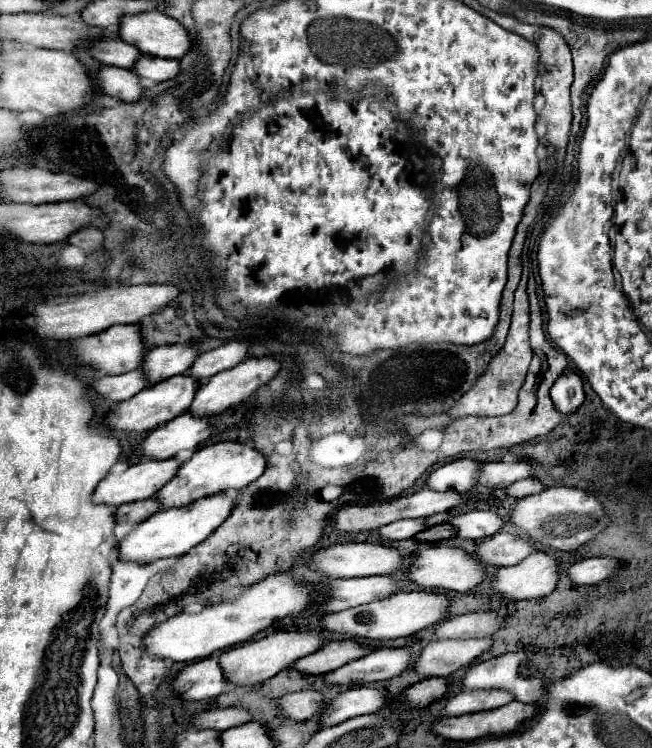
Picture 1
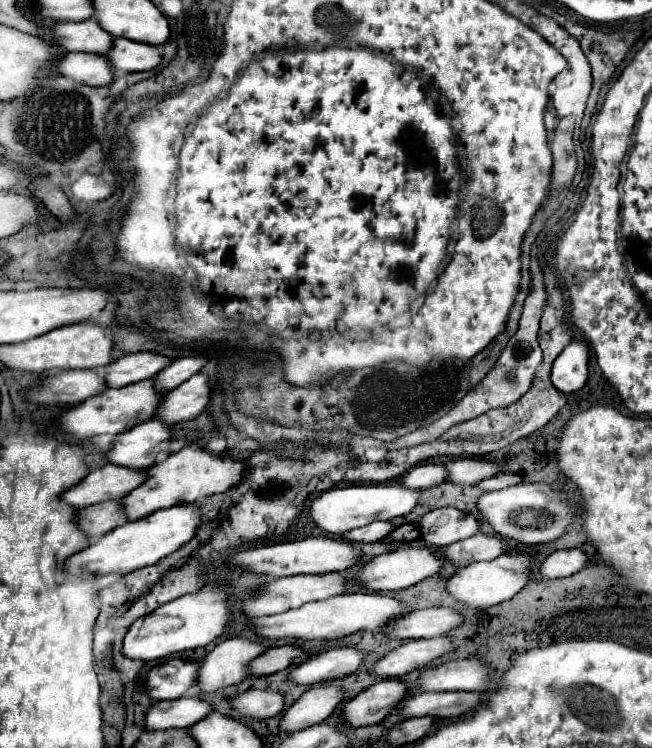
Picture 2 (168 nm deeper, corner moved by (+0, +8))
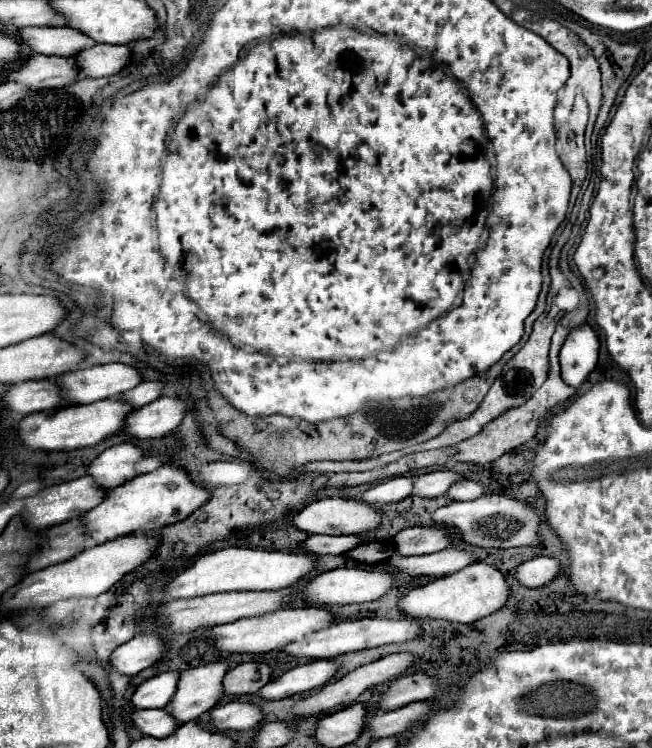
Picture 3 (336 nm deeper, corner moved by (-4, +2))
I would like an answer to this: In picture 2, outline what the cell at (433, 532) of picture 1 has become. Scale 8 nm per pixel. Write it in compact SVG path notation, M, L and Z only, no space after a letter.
M406 523L406 525L400 525L396 527L388 537L384 537L384 543L410 543L410 541L416 541L420 539L420 531L418 531L418 525L414 523Z

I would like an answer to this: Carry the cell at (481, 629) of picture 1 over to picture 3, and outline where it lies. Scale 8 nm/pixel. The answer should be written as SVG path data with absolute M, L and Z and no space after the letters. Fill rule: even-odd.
M356 619L356 621L342 621L326 631L314 633L306 639L300 639L296 643L286 645L282 651L294 657L308 657L308 659L334 659L338 655L350 653L350 651L360 651L360 649L370 649L370 647L380 647L382 643L406 643L416 639L420 633L420 623L416 619ZM376 643L376 645L372 645Z

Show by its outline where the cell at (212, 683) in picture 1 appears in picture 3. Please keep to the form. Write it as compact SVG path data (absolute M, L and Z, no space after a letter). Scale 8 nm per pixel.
M166 671L166 673L160 673L160 675L144 681L132 695L132 703L138 709L166 707L176 693L178 679L180 679L180 671Z

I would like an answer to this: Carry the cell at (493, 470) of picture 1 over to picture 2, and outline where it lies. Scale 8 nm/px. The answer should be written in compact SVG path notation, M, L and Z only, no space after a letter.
M456 459L452 463L446 463L446 473L446 481L452 481L454 485L476 485L486 477L494 477L498 473L498 467L484 459Z

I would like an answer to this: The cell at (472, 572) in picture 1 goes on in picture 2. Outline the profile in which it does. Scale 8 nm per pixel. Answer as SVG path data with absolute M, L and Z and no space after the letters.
M400 547L396 551L384 553L374 557L370 563L366 563L358 573L356 573L356 583L360 587L366 587L376 593L388 593L388 591L398 591L398 589L408 589L416 585L418 581L438 573L442 567L442 561L426 547Z

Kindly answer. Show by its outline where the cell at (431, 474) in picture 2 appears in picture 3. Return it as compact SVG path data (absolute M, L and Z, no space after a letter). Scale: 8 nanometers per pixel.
M394 477L388 481L382 481L378 485L374 485L372 489L368 489L362 499L374 505L386 505L386 503L398 503L402 499L406 499L408 495L412 495L412 487L414 487L414 479L412 477Z

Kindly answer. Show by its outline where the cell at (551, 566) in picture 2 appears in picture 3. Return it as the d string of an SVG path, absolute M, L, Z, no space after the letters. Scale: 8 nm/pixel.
M534 557L516 569L518 581L526 587L542 587L552 579L556 579L558 573L560 561L554 557Z

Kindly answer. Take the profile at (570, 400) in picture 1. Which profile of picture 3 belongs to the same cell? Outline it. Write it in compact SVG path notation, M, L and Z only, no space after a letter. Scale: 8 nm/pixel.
M582 325L566 337L564 347L560 349L560 367L566 385L578 389L588 379L596 367L598 349L598 335L590 325Z

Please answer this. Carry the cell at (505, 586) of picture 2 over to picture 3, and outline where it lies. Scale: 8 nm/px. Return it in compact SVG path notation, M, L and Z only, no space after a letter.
M478 561L460 569L458 573L440 577L424 587L412 589L406 597L402 597L400 609L414 619L430 617L430 619L446 619L454 623L474 623L498 611L508 599L510 599L510 585L504 573L494 565Z

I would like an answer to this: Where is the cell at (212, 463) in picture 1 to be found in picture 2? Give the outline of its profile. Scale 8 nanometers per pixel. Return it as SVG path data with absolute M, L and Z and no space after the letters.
M188 445L180 449L178 453L168 455L164 461L154 463L146 475L146 479L132 489L128 495L120 499L120 505L126 513L128 521L144 519L146 515L164 509L164 507L174 507L182 503L198 503L202 497L214 495L214 493L224 493L226 489L238 485L238 481L244 475L246 465L242 461L232 461L226 455L214 455L204 451L198 445Z

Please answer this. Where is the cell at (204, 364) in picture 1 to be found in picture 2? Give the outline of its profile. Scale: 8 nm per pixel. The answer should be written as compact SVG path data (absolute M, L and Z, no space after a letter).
M180 357L180 359L174 359L174 363L164 367L154 377L154 387L160 393L170 391L170 389L178 387L180 383L184 383L186 379L190 379L194 373L198 373L204 363L206 363L204 357Z

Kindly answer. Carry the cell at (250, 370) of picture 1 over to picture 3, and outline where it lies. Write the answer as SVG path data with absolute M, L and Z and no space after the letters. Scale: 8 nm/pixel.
M160 397L154 403L134 409L126 417L124 433L136 439L158 439L176 431L186 415L186 401L180 397Z

